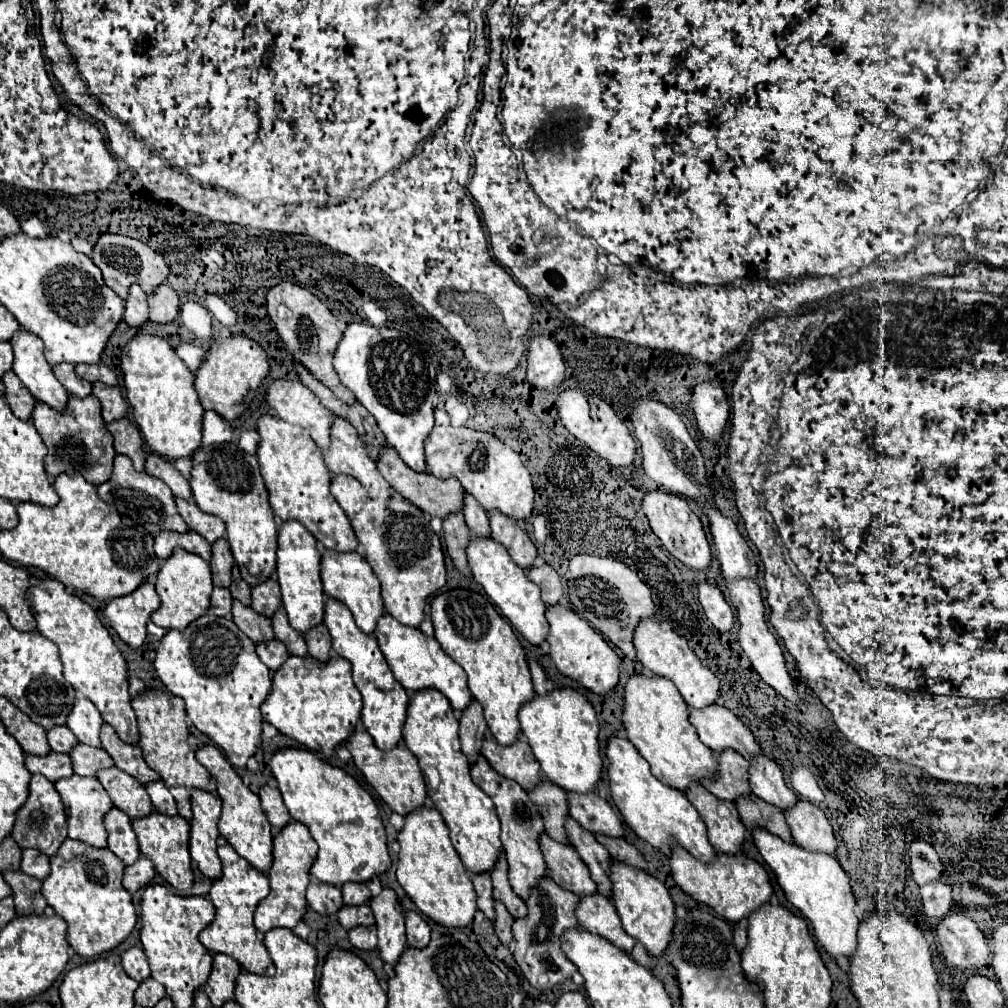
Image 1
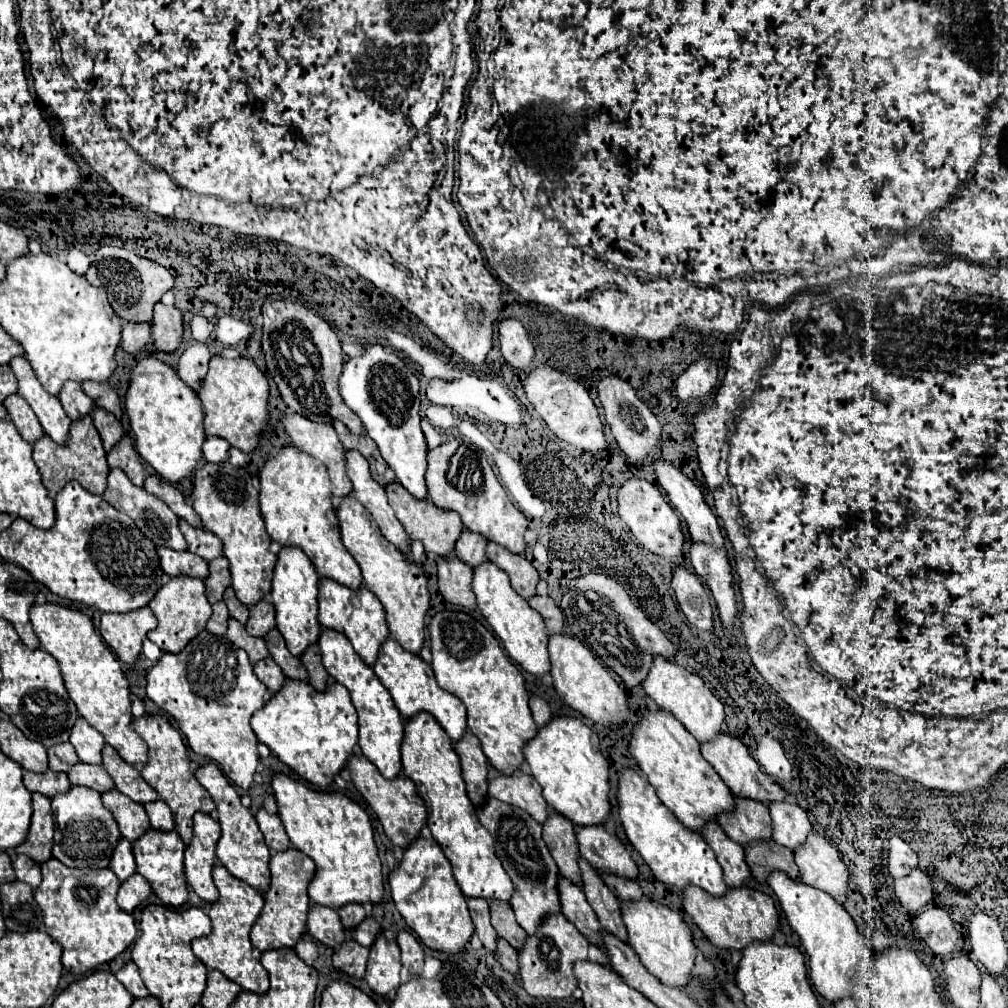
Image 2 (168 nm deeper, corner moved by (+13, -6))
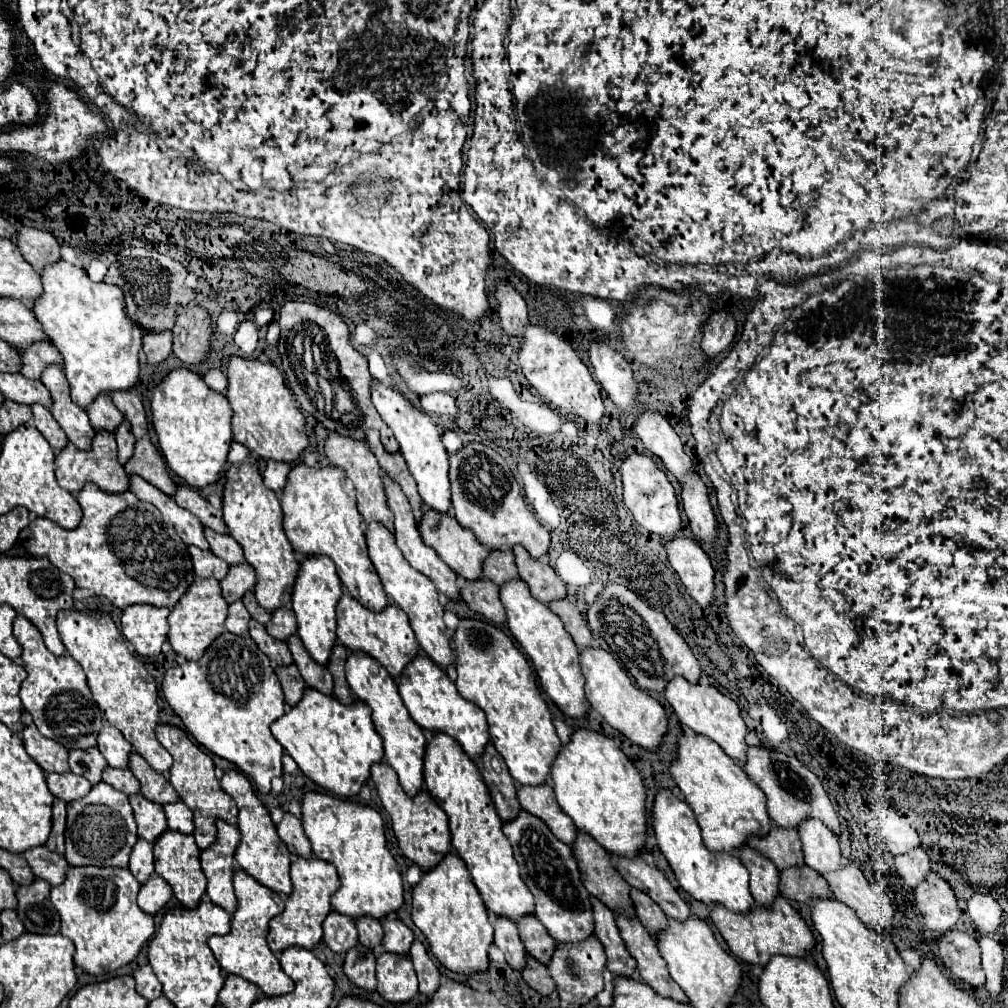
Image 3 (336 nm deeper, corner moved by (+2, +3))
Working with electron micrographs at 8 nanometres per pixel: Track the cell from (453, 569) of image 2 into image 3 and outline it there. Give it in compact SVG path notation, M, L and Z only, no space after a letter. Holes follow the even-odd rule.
M482 578L480 582L464 582L462 580L462 598L470 606L470 610L482 614L484 618L504 624L506 612L500 602L500 588L494 582Z

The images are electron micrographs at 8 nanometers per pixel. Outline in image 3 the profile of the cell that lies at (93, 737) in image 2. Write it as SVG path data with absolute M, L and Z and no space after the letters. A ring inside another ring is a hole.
M110 724L102 728L98 736L98 750L112 768L128 768L128 756L132 754L132 744Z

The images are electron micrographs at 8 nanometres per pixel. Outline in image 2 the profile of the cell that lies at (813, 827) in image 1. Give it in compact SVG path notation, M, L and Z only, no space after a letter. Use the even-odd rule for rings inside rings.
M807 835L805 843L795 849L795 863L805 883L827 891L839 903L845 901L849 873L839 851L823 835Z

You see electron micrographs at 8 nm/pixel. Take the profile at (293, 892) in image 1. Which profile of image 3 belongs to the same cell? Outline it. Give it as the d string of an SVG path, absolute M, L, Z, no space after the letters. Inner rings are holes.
M292 858L292 894L286 900L286 908L282 914L274 916L270 920L270 932L268 932L268 946L272 952L282 952L290 946L300 946L306 950L314 950L322 942L322 922L330 914L332 904L330 896L340 888L340 878L328 862L322 862L320 858Z

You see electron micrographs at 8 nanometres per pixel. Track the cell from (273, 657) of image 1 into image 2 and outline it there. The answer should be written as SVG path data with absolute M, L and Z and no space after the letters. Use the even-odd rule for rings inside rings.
M271 657L261 659L259 663L255 663L255 665L253 665L253 671L255 671L255 675L259 677L259 681L267 685L267 689L269 689L271 693L275 693L275 691L283 685L285 675L283 675L283 671L279 669L279 665L277 665Z

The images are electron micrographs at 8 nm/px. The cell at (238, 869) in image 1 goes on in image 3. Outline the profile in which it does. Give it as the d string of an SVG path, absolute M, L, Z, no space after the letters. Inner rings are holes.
M244 870L234 872L234 890L238 896L238 910L232 914L232 930L226 936L212 936L208 946L212 948L218 964L224 972L236 974L252 984L256 984L264 996L282 996L294 990L294 980L288 978L278 962L278 956L268 948L268 922L284 910L284 900L268 890L266 886L258 884L250 874Z

